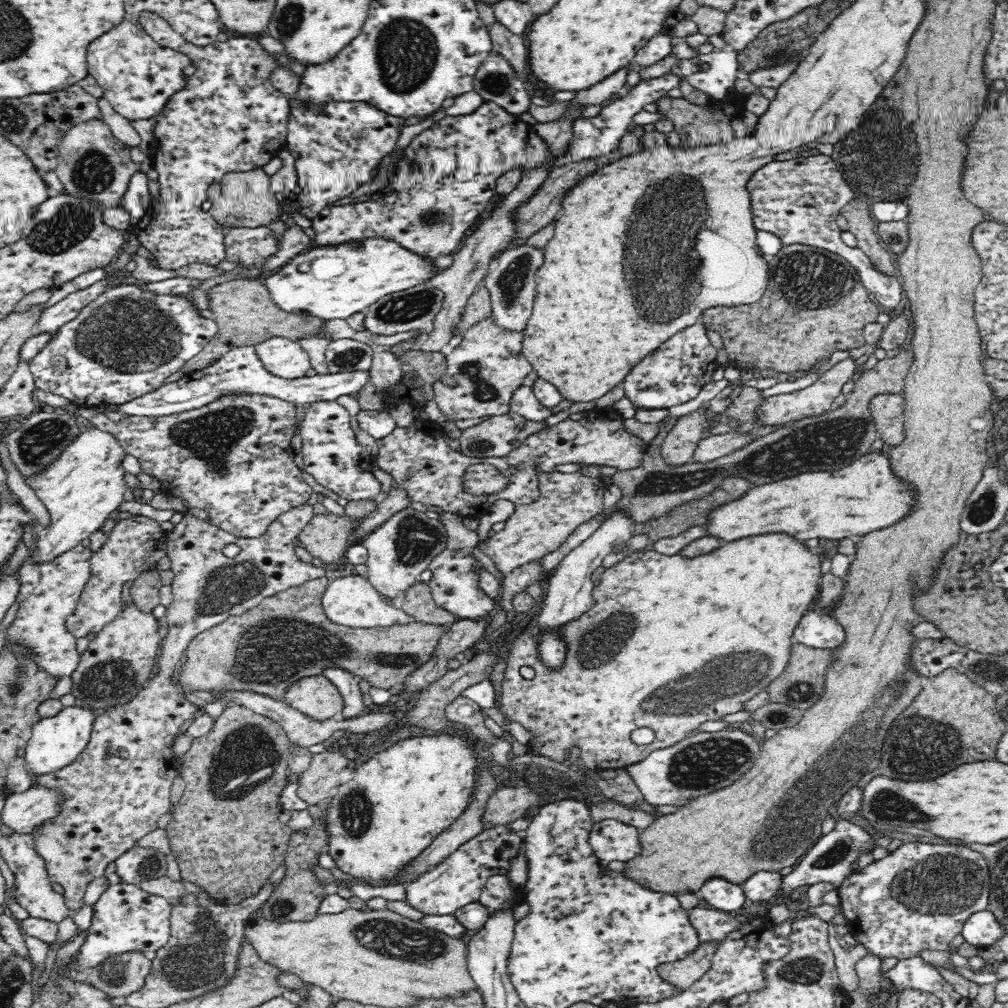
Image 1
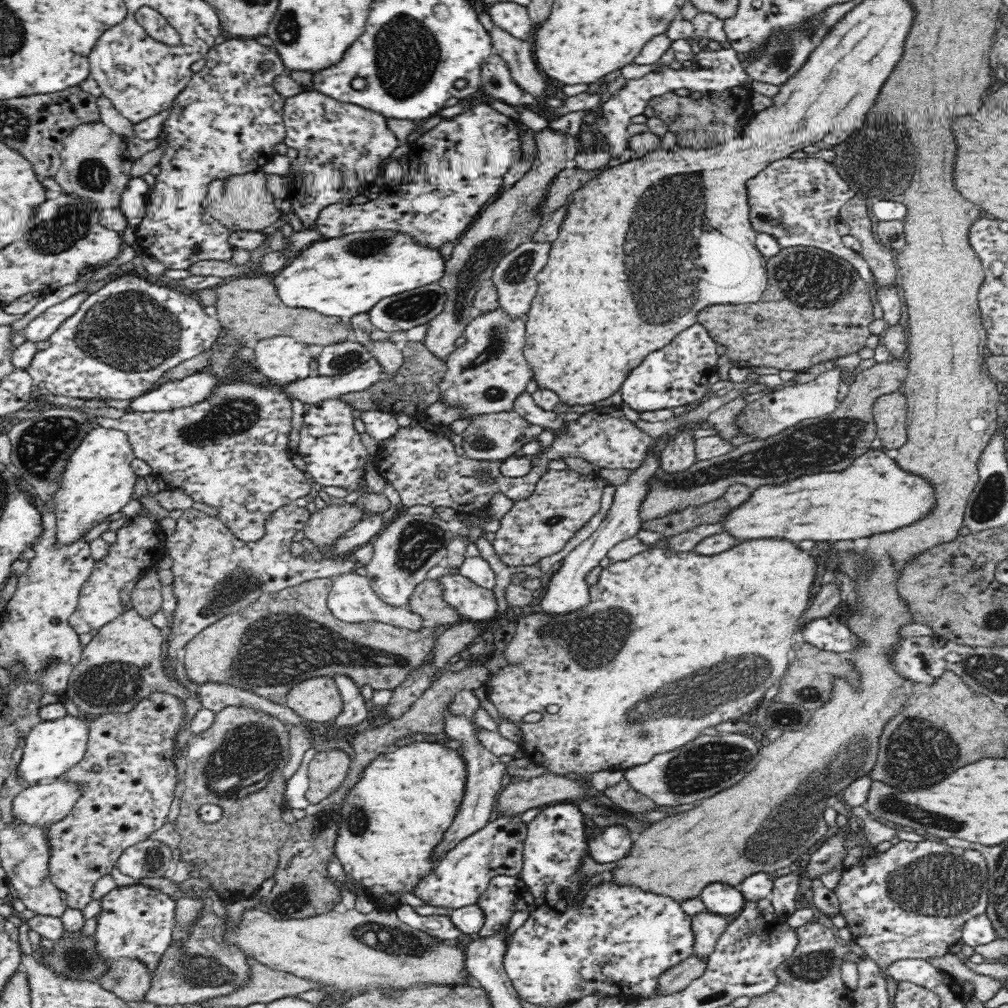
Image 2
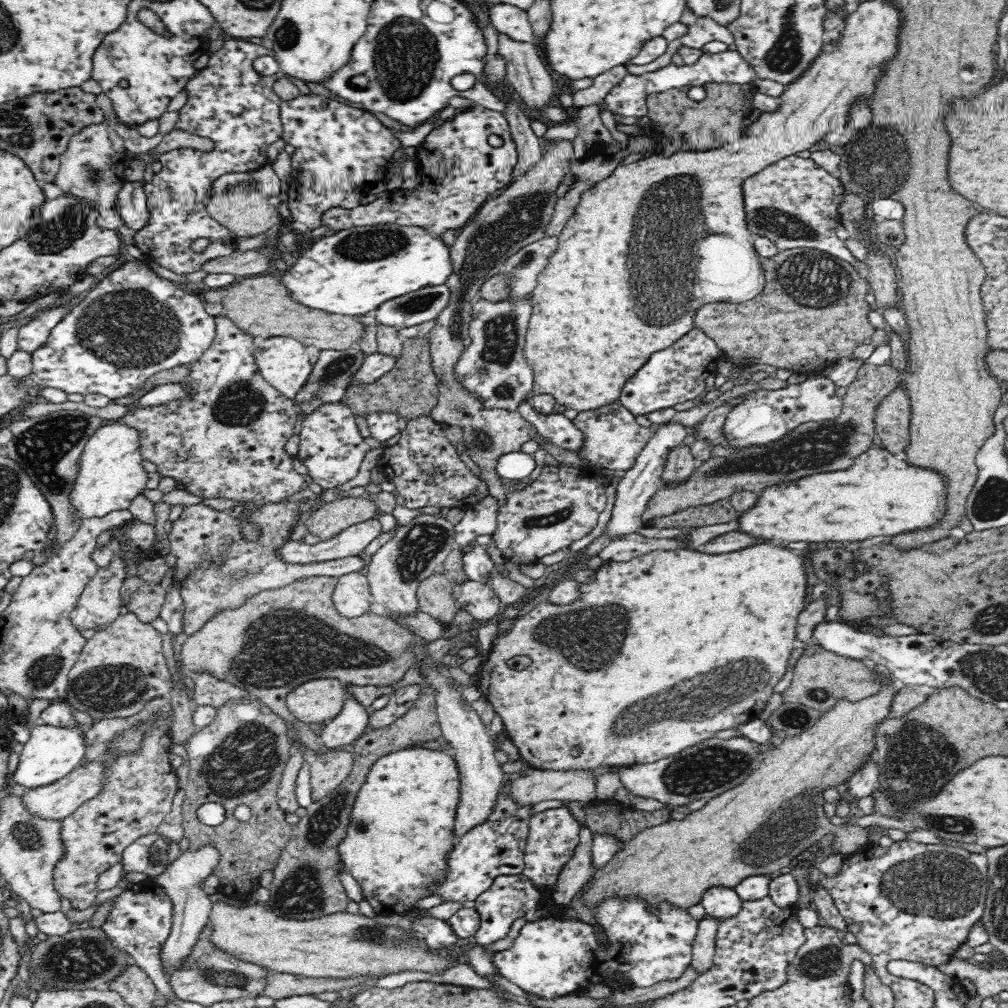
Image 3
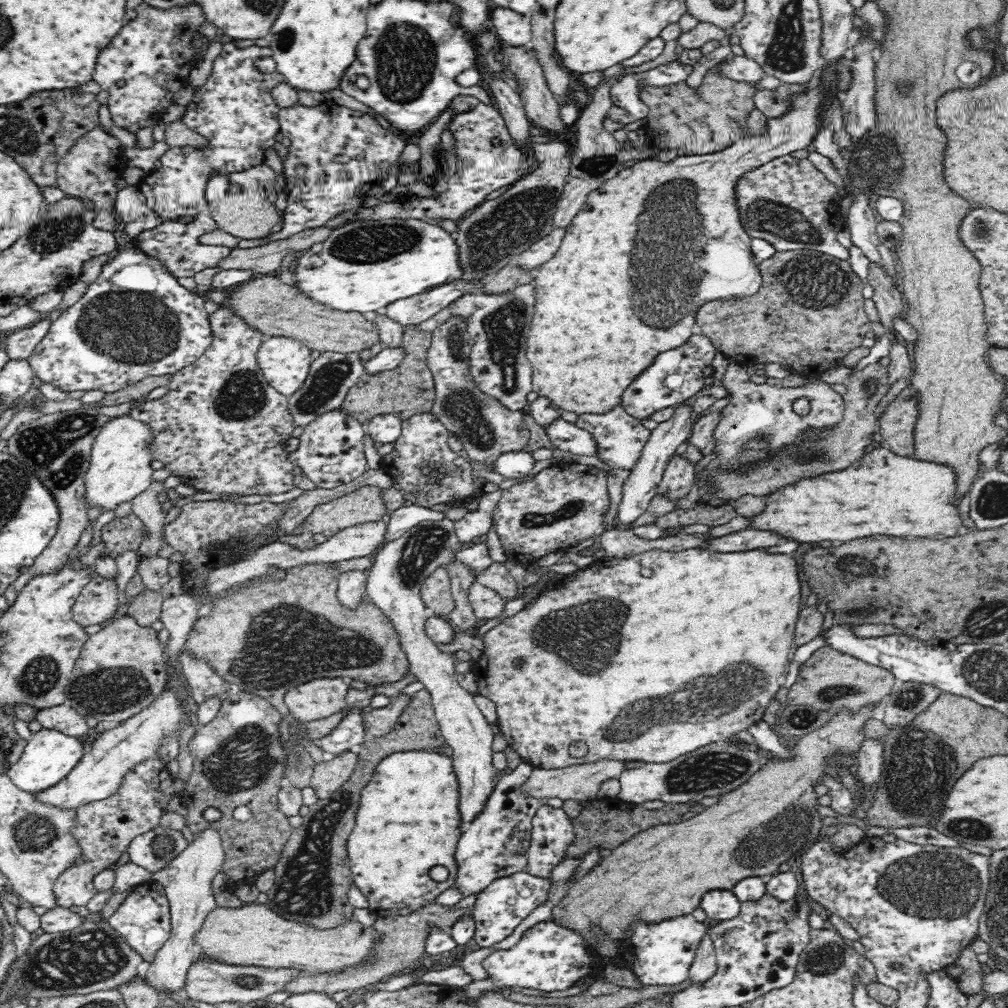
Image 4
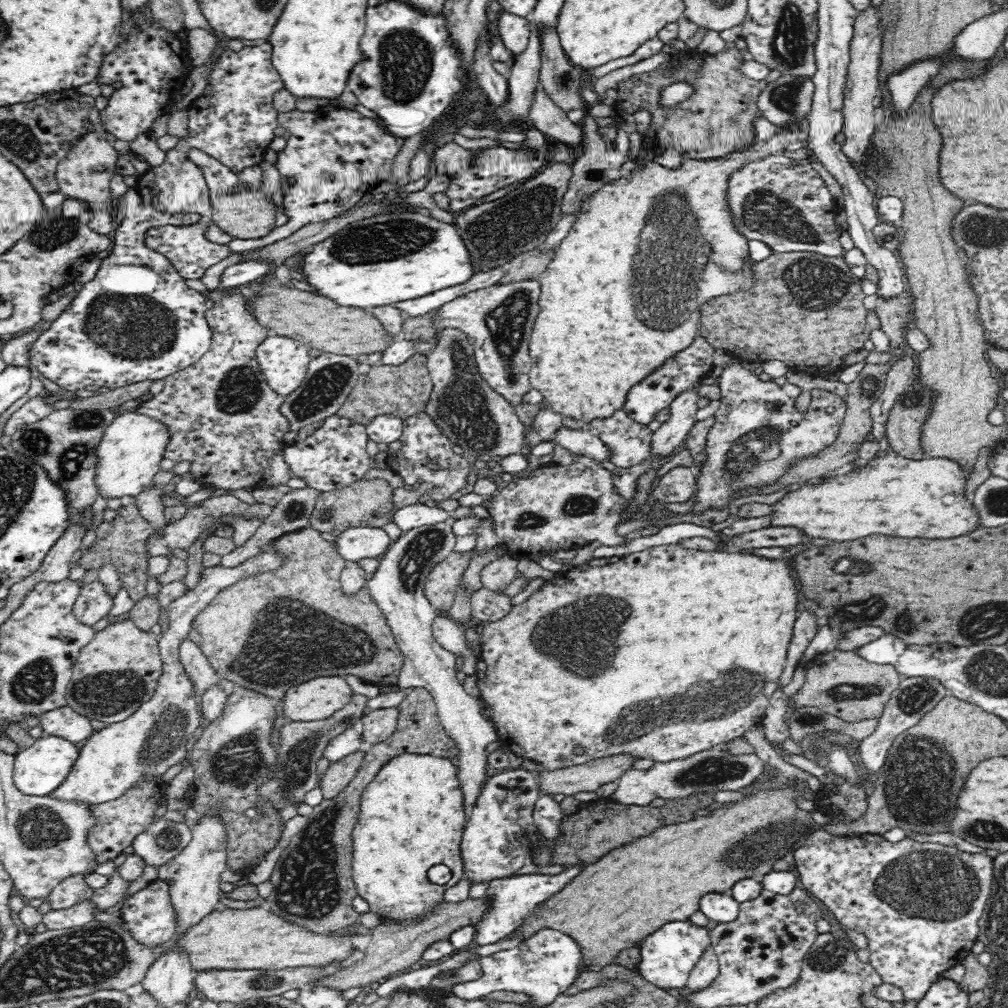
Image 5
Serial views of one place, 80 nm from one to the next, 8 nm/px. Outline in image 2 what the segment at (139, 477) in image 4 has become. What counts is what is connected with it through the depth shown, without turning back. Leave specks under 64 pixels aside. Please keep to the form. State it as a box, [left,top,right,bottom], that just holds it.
[52,427,137,547]

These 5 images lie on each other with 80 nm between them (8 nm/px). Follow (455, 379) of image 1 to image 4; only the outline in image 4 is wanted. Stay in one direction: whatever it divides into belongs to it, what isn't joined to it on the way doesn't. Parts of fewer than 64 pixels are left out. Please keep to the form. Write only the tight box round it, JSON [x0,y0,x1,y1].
[413,283,535,411]

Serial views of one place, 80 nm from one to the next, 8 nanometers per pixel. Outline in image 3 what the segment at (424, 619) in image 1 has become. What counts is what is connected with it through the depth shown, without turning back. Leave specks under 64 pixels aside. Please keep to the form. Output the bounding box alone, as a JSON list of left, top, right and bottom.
[417,574,460,627]

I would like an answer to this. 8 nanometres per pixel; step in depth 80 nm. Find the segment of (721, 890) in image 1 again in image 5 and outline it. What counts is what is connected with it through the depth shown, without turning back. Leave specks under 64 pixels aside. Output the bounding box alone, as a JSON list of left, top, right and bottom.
[699,892,740,923]

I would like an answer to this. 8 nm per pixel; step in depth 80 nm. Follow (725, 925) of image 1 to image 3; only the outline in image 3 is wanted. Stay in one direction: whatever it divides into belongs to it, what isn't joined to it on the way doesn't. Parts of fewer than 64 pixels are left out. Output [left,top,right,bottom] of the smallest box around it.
[692,916,722,973]

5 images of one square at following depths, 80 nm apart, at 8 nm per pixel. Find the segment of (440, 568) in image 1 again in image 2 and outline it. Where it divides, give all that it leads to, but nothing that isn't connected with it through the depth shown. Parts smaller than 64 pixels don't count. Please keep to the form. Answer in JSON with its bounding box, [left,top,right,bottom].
[436,573,496,622]

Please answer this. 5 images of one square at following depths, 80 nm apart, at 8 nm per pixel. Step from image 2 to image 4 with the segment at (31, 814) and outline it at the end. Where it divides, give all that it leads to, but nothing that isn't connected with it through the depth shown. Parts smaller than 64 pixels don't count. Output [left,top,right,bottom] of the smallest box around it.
[34,689,184,811]

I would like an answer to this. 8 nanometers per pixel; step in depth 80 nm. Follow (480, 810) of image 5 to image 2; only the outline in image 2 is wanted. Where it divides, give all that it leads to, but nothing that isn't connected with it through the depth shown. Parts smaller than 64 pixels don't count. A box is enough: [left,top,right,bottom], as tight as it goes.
[412,815,527,912]

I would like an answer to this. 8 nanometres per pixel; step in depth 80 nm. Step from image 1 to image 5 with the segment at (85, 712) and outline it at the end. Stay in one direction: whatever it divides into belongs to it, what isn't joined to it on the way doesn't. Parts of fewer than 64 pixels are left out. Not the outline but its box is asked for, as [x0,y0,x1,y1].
[13,734,80,796]

